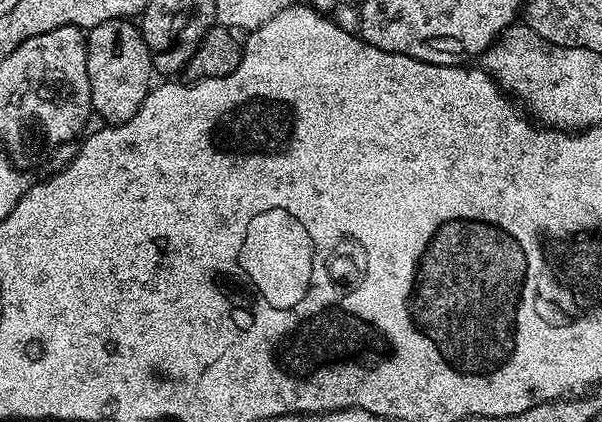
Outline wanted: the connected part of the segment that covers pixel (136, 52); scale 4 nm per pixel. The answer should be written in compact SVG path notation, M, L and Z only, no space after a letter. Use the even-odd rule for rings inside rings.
M124 18L104 21L89 28L86 35L86 64L93 114L99 115L110 125L126 123L133 115L137 115L152 86L150 75L155 74L141 26Z

